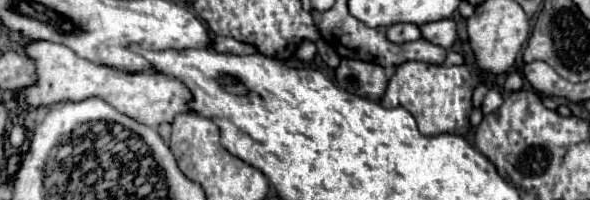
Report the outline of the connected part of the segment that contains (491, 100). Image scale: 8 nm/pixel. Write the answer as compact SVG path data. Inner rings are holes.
M489 90L489 92L487 92L487 96L485 96L485 100L483 100L481 110L483 110L483 114L491 114L491 112L493 112L493 110L497 110L501 104L503 104L501 94L499 94L497 90Z

